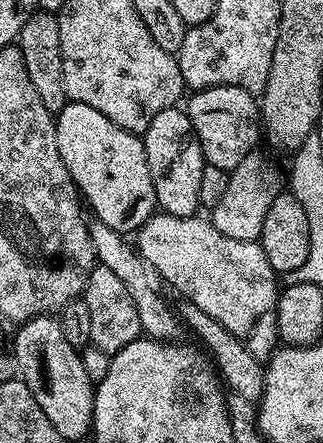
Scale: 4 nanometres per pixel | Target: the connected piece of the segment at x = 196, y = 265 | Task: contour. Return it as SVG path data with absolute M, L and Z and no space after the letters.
M154 214L135 232L134 246L165 284L168 282L178 294L184 295L180 297L230 329L256 359L267 360L278 347L278 272L266 261L259 242L234 241L234 237L218 233L207 218L200 218Z

